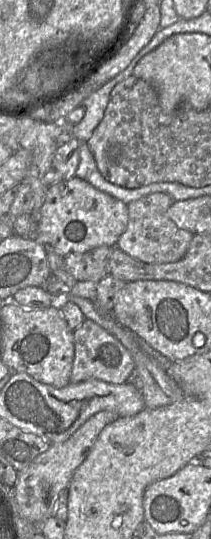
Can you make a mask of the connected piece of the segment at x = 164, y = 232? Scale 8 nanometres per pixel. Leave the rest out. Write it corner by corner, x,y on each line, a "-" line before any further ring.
154,193
128,204
128,225
116,246
129,256
145,263
171,263
186,254
194,234
180,229
168,217
173,199
165,193

